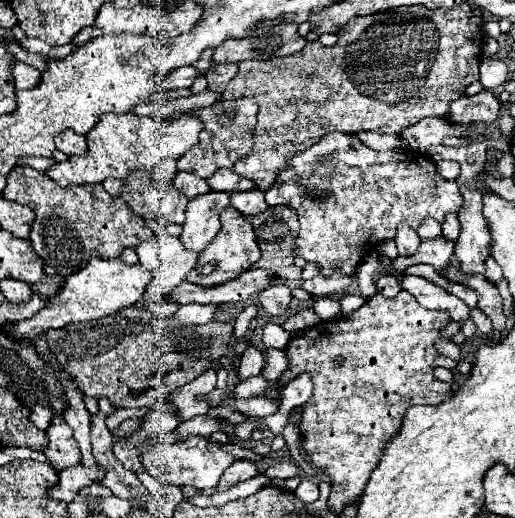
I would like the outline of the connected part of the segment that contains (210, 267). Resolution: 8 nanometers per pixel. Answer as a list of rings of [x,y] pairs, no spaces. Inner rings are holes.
[[[227,206],[225,212],[221,214],[221,230],[211,240],[211,244],[199,254],[197,266],[187,274],[187,280],[191,284],[199,284],[199,286],[217,286],[217,284],[229,282],[229,280],[237,278],[239,274],[243,274],[245,270],[249,270],[259,260],[259,256],[261,254],[259,254],[253,224],[241,212]]]

